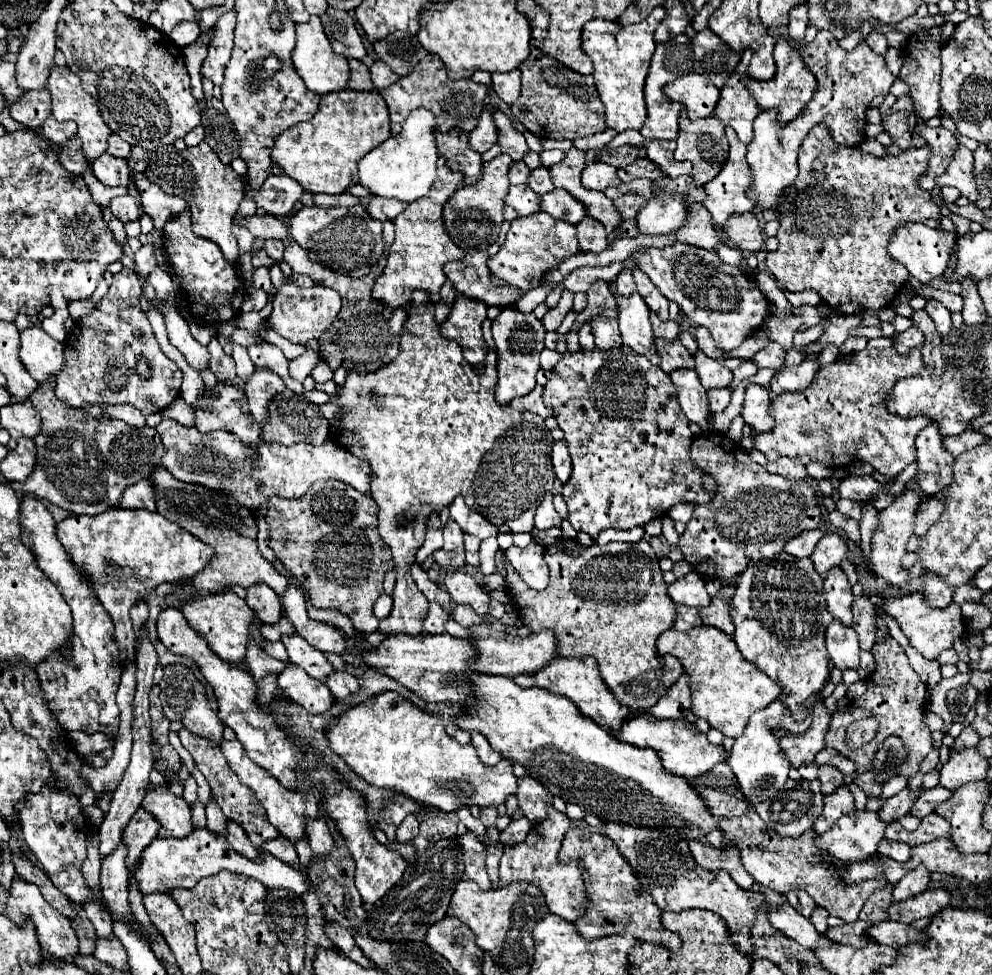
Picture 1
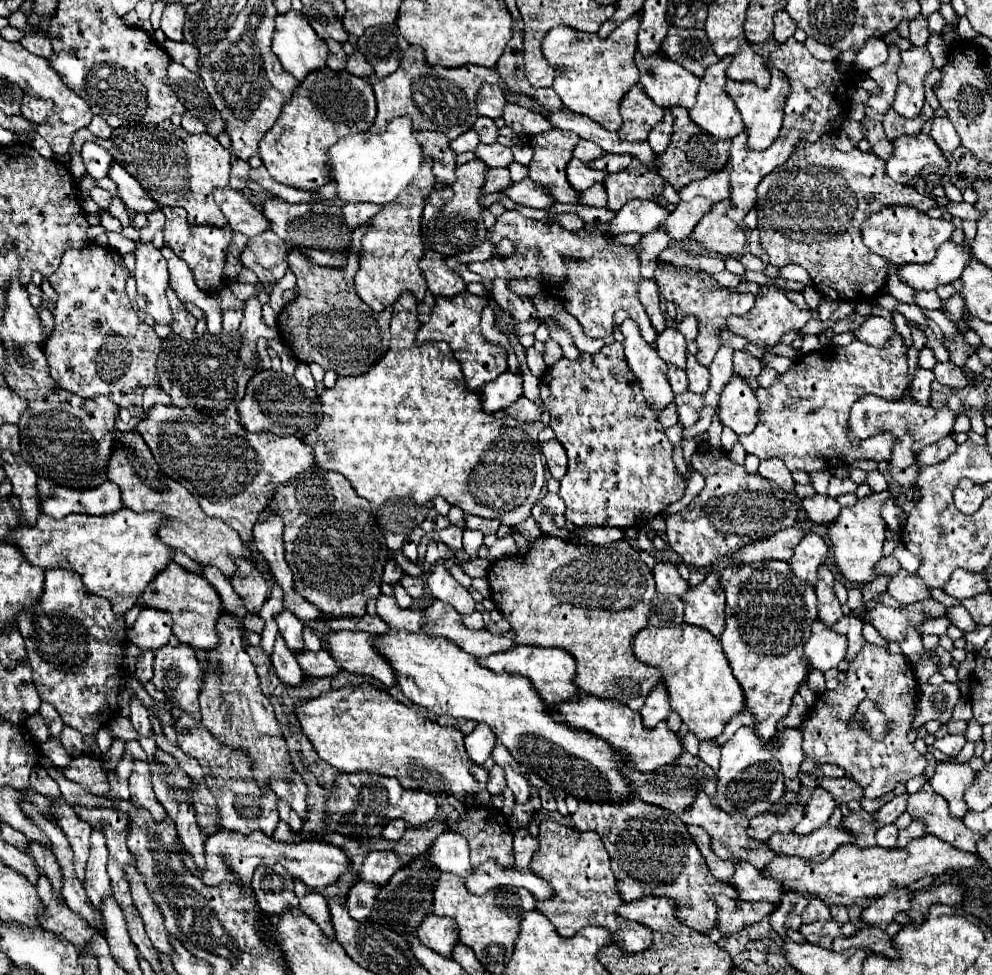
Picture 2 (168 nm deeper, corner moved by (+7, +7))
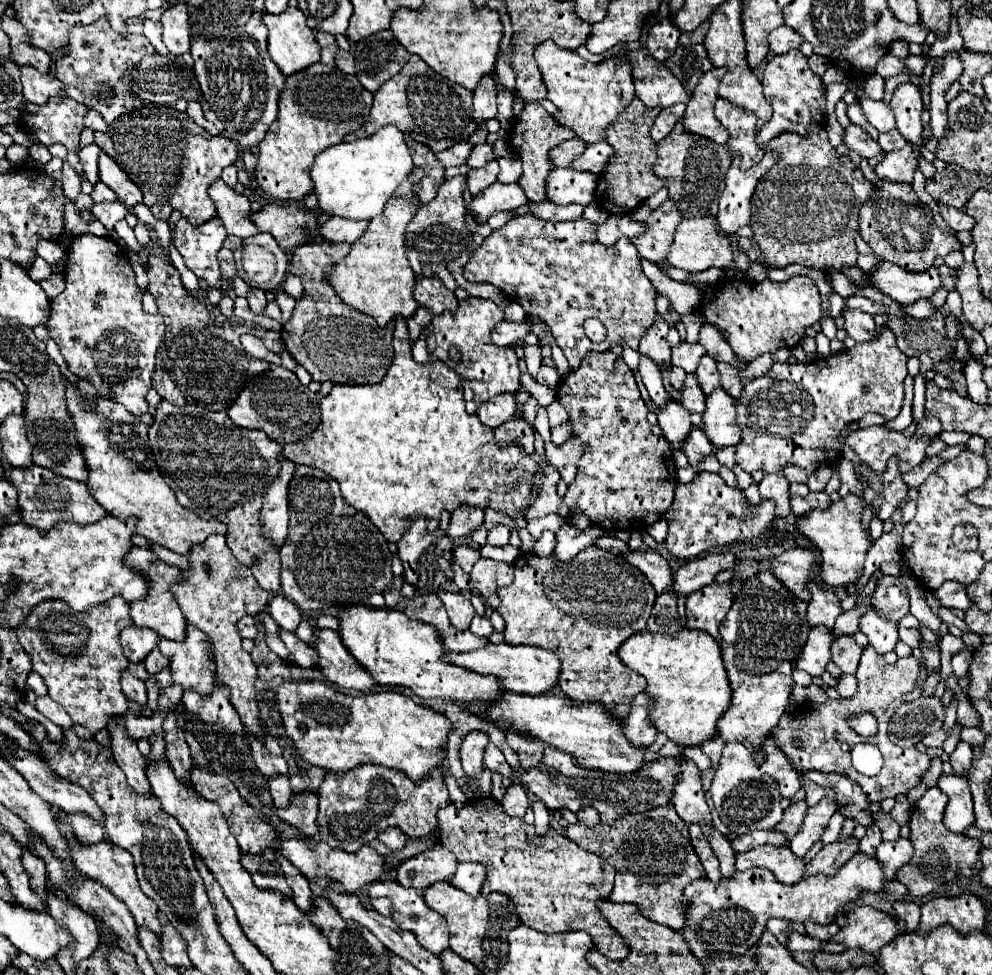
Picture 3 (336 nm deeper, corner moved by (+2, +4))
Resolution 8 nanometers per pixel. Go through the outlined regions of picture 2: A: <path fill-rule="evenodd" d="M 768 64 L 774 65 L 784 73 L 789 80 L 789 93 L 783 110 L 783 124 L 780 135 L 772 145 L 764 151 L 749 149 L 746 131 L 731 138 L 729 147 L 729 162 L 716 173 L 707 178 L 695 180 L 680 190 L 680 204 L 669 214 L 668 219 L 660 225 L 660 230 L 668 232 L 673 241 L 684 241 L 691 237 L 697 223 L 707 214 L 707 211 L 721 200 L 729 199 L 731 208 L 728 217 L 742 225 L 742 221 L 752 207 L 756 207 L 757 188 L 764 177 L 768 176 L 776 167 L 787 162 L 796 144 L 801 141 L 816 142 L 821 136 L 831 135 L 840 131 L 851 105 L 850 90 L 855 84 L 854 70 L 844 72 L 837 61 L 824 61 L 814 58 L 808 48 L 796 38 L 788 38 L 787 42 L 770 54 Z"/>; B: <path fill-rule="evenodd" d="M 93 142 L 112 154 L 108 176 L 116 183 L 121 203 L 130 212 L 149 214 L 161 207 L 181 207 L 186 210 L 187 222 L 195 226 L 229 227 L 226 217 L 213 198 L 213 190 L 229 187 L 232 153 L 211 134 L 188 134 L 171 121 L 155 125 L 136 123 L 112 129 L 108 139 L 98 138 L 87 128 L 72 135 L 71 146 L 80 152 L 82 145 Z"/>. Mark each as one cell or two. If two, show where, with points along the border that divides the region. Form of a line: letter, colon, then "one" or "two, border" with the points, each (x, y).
A: two, border (729, 160), (729, 179), (729, 198)
B: two, border (113, 161), (117, 161), (160, 207)

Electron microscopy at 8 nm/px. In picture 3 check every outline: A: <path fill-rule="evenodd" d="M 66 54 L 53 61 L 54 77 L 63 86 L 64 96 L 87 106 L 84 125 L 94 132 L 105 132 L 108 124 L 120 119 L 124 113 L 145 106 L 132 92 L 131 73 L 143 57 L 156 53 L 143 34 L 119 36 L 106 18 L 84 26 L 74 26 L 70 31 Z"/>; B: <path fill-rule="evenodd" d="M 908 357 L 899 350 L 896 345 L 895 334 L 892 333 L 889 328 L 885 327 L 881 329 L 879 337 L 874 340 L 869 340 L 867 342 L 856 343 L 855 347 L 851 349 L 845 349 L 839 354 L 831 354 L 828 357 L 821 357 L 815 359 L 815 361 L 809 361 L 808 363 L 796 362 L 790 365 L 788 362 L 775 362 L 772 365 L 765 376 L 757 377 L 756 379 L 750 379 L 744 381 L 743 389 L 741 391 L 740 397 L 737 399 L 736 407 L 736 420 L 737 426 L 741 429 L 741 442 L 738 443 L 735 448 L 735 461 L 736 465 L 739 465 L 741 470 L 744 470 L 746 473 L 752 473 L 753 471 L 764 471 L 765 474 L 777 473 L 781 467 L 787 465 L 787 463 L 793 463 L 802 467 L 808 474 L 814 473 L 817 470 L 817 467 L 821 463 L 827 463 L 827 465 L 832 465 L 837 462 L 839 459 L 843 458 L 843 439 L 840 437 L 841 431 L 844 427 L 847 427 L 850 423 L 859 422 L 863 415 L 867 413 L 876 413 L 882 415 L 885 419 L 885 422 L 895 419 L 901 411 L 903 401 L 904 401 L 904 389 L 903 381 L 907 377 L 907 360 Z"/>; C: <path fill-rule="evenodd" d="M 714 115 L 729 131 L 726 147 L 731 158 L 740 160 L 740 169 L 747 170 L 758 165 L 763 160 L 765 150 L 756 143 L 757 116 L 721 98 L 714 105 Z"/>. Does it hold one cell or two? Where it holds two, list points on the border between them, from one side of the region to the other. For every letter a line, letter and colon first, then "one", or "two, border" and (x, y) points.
A: two, border (88, 108), (96, 111), (107, 124)
B: one
C: one

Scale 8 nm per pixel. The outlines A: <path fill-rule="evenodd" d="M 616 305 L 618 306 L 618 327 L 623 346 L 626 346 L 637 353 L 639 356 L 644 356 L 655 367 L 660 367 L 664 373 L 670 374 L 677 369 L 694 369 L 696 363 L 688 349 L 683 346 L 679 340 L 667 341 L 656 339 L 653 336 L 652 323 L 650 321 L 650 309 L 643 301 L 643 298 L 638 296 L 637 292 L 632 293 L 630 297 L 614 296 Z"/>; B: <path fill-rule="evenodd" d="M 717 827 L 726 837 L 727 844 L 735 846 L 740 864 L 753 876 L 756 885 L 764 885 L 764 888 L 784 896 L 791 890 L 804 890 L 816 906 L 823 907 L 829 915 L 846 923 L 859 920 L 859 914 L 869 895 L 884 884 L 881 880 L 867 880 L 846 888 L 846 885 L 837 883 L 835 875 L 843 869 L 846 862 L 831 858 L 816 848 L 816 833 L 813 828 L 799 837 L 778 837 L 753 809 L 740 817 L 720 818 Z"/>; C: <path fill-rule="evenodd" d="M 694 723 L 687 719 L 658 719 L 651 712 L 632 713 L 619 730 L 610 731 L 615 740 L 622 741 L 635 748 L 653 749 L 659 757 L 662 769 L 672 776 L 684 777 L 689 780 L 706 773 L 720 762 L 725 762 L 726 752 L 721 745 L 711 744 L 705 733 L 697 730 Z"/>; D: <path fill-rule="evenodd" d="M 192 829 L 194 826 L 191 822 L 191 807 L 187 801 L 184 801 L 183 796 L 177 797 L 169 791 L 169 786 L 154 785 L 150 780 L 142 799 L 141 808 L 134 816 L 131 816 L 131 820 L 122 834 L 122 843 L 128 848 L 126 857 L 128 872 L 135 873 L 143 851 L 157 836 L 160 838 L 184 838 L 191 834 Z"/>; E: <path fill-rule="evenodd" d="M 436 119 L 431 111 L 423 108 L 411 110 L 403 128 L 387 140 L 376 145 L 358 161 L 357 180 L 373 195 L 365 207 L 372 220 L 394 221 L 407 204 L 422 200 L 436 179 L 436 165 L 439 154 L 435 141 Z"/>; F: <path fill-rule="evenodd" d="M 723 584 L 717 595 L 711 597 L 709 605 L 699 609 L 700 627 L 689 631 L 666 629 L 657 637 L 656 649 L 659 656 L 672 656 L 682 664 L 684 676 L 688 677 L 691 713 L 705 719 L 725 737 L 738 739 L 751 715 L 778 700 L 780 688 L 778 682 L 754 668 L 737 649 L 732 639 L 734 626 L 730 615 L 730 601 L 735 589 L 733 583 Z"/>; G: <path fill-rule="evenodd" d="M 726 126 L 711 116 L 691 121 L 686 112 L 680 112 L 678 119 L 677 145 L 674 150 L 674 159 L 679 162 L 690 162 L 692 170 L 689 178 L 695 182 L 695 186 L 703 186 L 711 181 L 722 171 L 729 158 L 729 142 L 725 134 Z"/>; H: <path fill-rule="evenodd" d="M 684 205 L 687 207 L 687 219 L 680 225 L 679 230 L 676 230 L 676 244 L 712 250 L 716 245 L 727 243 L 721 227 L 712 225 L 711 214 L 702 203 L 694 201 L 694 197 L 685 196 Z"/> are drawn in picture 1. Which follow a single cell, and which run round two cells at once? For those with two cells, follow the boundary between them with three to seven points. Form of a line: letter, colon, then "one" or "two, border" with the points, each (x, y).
A: two, border (656, 339), (655, 347), (659, 352), (660, 366)
B: one
C: one
D: two, border (141, 808), (148, 812), (158, 823), (158, 835)
E: two, border (373, 196), (382, 196), (385, 199), (398, 199), (406, 204)
F: two, border (702, 624), (715, 627), (719, 631), (731, 636)
G: one
H: one

